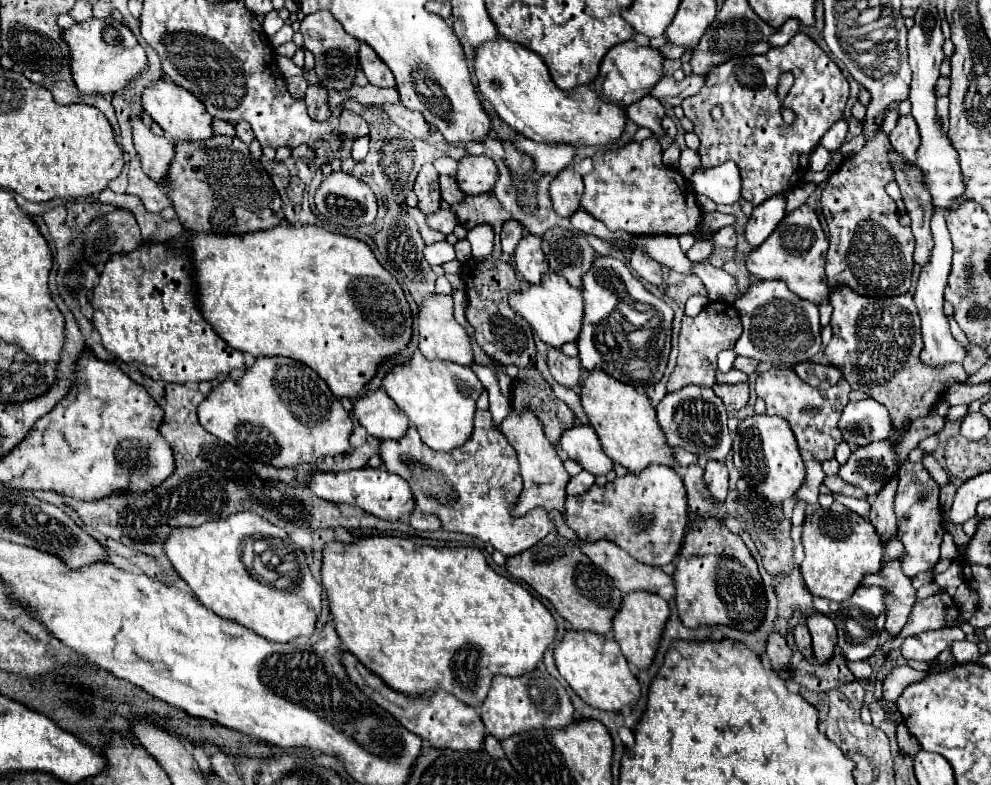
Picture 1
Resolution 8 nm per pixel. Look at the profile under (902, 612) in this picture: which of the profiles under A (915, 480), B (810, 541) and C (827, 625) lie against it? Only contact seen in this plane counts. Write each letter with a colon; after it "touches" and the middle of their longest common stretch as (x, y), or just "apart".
A: touches (903, 571)
B: touches (870, 573)
C: apart

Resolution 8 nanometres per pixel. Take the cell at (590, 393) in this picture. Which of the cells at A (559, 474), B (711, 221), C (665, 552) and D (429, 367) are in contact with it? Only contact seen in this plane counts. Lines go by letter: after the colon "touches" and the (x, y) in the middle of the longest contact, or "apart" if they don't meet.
A: apart
B: apart
C: touches (648, 465)
D: apart

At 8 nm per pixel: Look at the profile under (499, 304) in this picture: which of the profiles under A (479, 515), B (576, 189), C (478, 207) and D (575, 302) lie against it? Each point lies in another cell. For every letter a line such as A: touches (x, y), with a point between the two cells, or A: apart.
A: apart
B: apart
C: touches (495, 257)
D: touches (517, 312)

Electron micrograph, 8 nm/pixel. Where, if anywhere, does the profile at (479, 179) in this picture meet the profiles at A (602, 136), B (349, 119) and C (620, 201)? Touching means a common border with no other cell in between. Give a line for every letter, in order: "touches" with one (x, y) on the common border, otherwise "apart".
A: apart
B: apart
C: apart

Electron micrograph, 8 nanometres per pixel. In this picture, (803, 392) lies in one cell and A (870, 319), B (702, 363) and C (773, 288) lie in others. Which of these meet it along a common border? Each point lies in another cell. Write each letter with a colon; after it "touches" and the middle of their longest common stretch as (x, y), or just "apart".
A: touches (847, 382)
B: apart
C: touches (782, 367)

